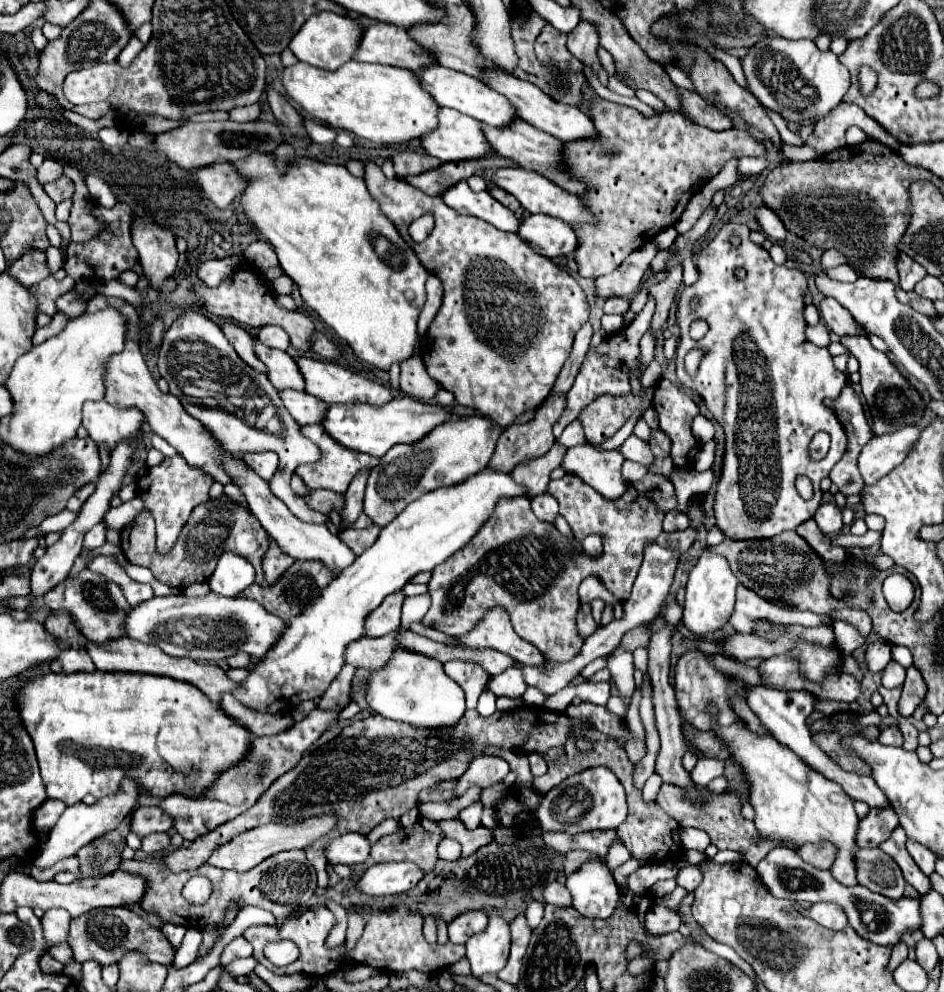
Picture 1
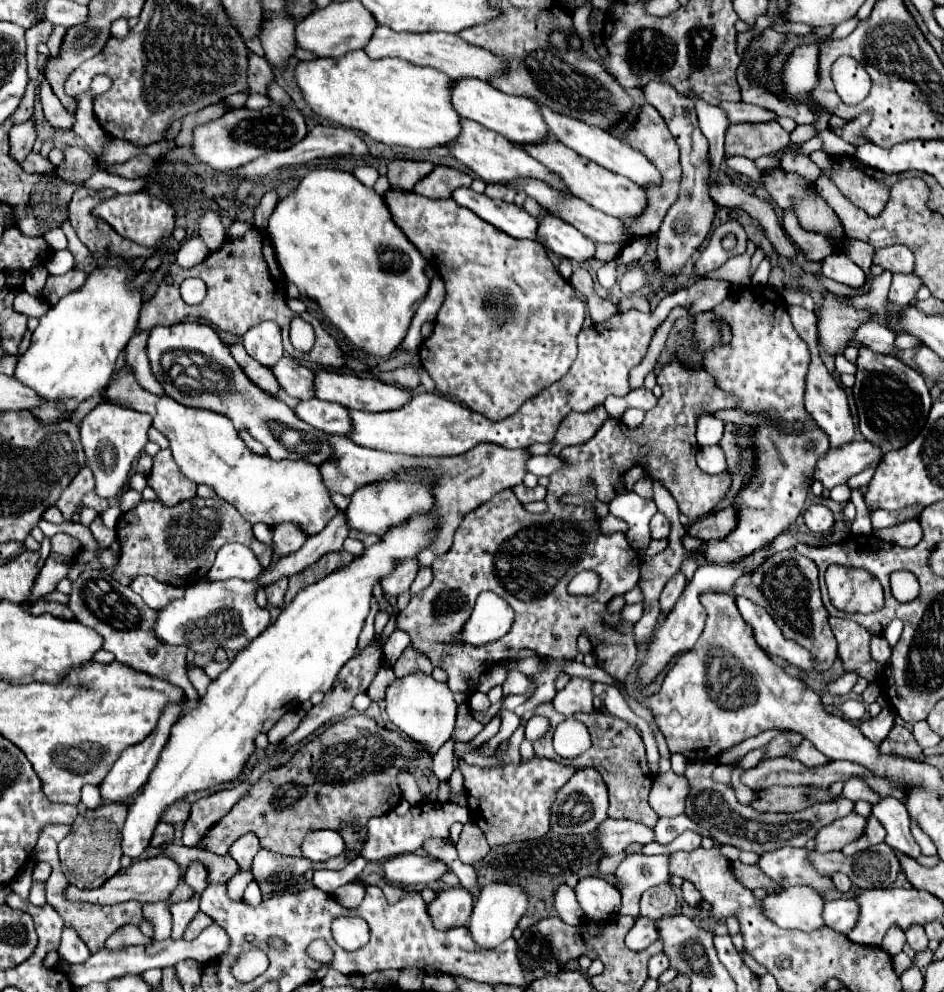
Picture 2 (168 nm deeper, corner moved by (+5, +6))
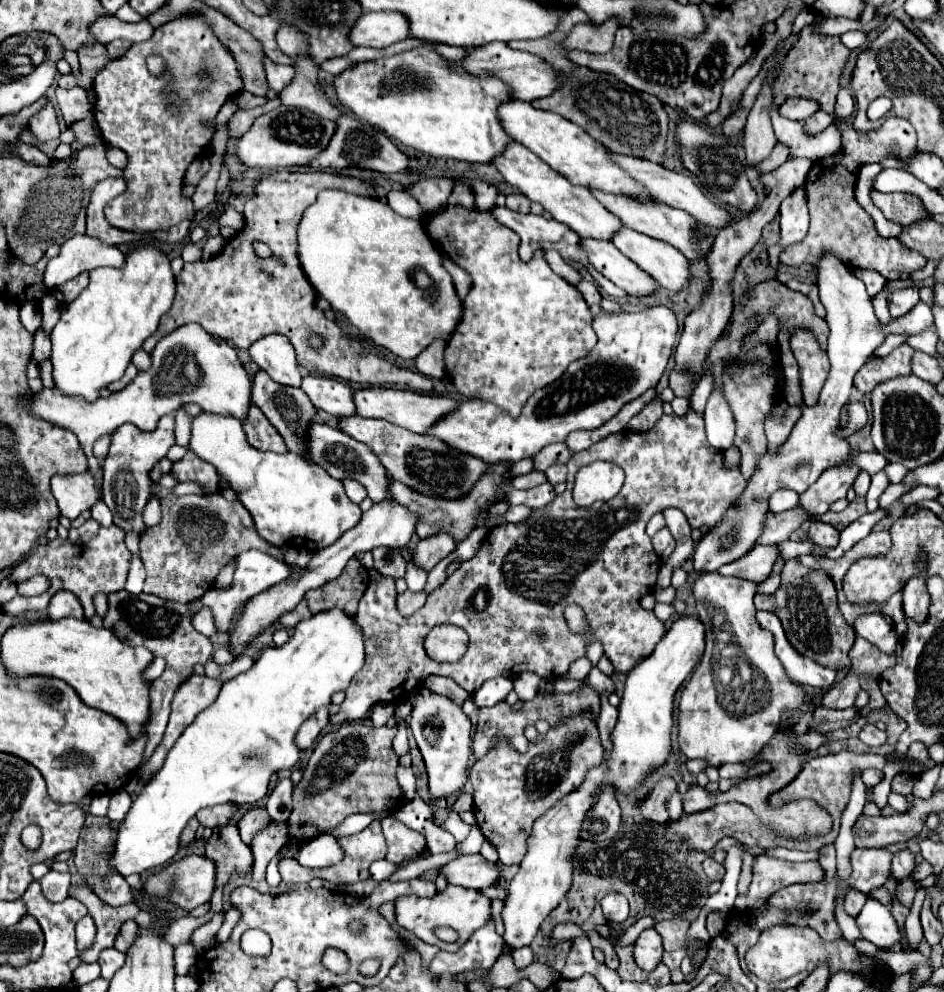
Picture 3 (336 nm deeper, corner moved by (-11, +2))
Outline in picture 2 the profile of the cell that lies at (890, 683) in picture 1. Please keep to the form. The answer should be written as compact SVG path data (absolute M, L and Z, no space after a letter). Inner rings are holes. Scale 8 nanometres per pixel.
M872 633L870 637L872 637L872 639L870 639L870 653L872 653L872 659L876 659L880 665L886 665L888 659L890 659L890 653L892 653L888 641L886 641L884 635L880 635L880 633Z

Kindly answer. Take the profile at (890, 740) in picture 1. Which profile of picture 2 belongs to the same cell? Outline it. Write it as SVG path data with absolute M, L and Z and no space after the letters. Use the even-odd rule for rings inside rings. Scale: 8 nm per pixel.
M884 707L882 713L874 719L866 719L860 723L860 731L864 737L868 737L872 743L880 743L886 739L886 735L890 733L890 729L894 727L894 713L890 707Z

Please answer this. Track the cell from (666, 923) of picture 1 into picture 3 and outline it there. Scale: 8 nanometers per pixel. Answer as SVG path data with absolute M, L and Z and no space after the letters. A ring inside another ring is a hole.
M656 929L642 931L640 937L636 939L636 951L634 951L636 963L644 971L652 971L662 961L662 953L664 953L664 947L658 931Z

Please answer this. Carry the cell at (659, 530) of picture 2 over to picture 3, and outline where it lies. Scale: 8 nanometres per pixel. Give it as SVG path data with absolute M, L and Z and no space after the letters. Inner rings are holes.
M662 527L654 537L652 537L652 545L654 545L654 551L662 557L662 559L668 559L668 555L674 551L676 547L676 541L670 533L668 527Z

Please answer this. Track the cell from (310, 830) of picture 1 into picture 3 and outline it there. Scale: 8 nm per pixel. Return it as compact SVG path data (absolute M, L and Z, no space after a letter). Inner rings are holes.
M280 821L280 825L272 825L272 827L264 829L260 835L256 835L256 841L252 841L252 845L250 845L252 853L254 853L252 877L256 881L264 879L268 863L272 861L272 857L276 857L276 853L284 845L282 833L284 833L284 821Z

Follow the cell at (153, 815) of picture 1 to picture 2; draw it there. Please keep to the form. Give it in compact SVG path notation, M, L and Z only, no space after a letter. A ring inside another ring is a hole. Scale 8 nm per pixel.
M184 799L184 801L178 801L178 803L174 803L164 815L162 815L162 821L166 821L166 823L184 823L186 819L188 819L188 815L190 815L190 803Z

